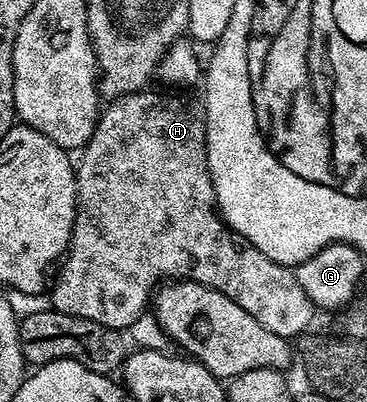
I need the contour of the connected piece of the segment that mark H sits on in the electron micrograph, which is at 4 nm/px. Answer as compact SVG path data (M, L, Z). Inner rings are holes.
M152 89L112 98L102 108L93 137L82 148L75 169L79 205L71 230L71 245L58 264L59 276L49 287L54 310L97 321L97 325L126 332L144 315L143 298L164 281L200 283L225 293L245 313L257 317L265 329L288 341L302 336L314 321L317 308L301 289L292 268L281 265L245 237L234 234L217 210L215 190L207 164L207 120L202 106L179 95L158 95Z

